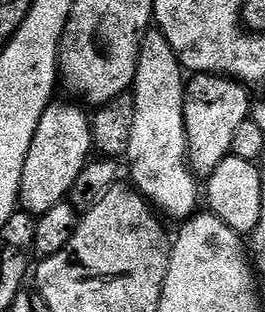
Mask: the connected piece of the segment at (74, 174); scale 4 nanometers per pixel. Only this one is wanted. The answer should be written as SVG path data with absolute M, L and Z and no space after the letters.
M48 103L37 133L33 133L33 145L25 157L25 169L21 173L19 203L32 215L43 215L53 205L64 202L71 194L73 181L83 172L83 166L93 155L91 119L75 103Z

